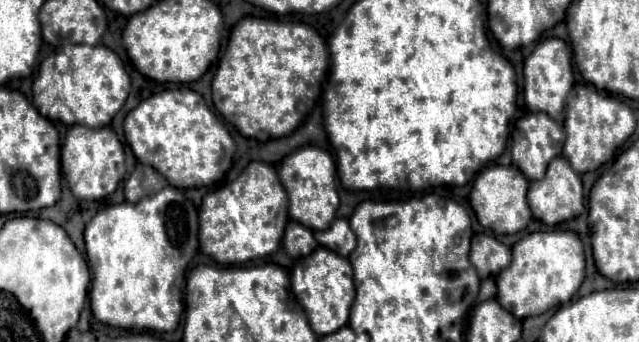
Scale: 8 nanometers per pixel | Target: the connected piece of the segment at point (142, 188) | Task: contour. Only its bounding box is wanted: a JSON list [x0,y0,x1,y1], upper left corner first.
[125,165,167,203]

